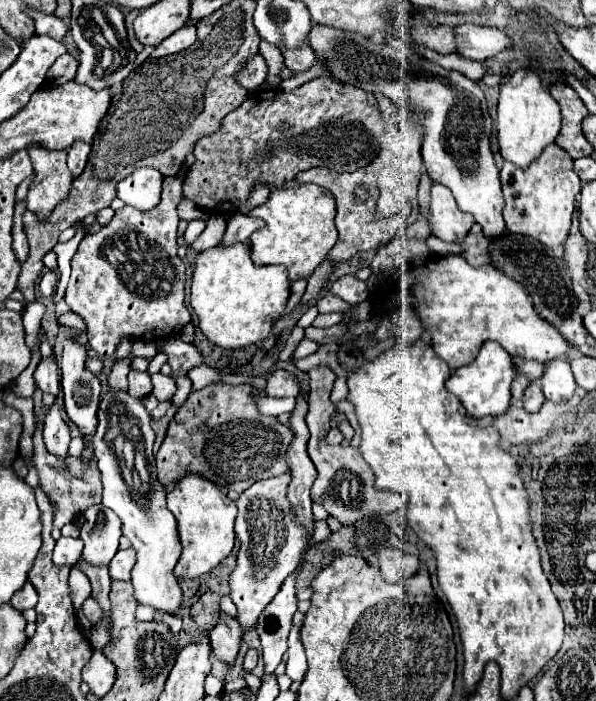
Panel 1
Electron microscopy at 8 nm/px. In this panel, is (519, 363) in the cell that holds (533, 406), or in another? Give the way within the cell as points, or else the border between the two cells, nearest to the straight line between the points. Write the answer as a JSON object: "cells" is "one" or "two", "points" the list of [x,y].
{"cells":"two","points":[[522,404],[526,388],[528,388],[530,384],[540,382]]}

